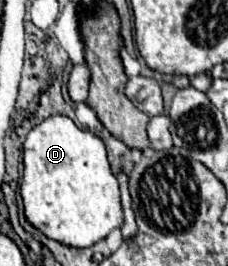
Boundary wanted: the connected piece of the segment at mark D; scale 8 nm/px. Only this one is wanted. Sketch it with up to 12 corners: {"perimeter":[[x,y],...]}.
{"perimeter":[[52,115],[24,143],[26,219],[90,247],[122,227],[104,143]]}

